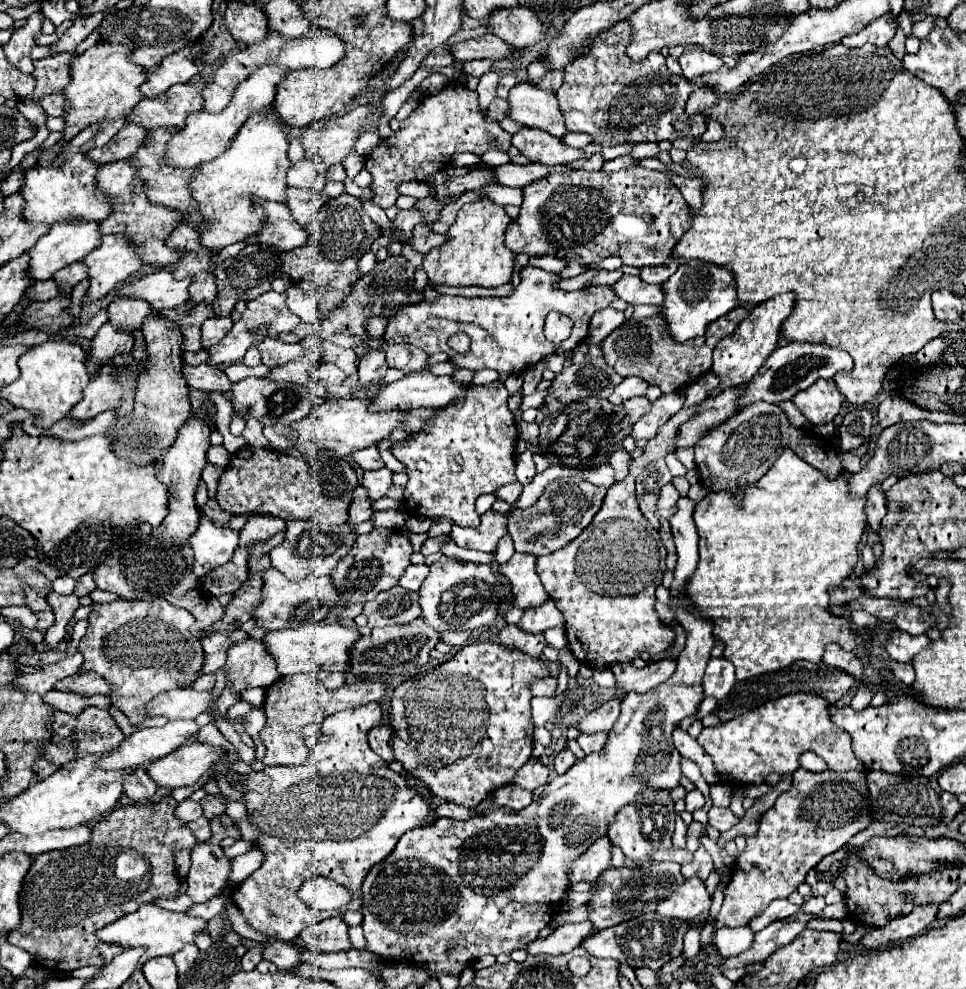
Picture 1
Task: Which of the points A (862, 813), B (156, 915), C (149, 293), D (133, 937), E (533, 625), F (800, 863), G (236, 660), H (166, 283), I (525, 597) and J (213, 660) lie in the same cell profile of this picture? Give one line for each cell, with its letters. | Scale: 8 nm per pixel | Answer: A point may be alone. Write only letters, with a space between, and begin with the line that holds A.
A F
B D
C H
E
G
I
J

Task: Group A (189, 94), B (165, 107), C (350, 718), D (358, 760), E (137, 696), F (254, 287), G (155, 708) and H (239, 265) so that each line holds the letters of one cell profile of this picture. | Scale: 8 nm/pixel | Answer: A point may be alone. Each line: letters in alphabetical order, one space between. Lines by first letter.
A B
C D
E
F H
G

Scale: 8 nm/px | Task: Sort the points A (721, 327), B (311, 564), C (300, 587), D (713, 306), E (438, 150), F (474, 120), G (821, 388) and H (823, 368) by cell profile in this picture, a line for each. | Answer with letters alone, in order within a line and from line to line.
A
B
C
D
E F
G
H

